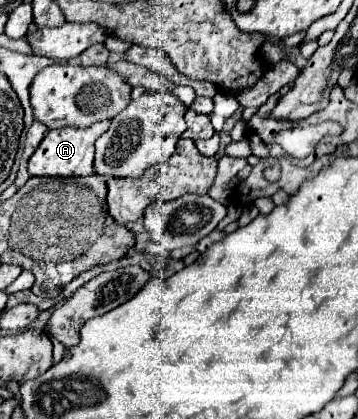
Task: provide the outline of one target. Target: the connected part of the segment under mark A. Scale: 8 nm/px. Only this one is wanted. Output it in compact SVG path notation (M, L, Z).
M97 122L89 128L61 128L49 130L39 148L31 154L27 168L31 176L87 176L93 174L93 154L95 154L95 140L109 128L109 122Z

